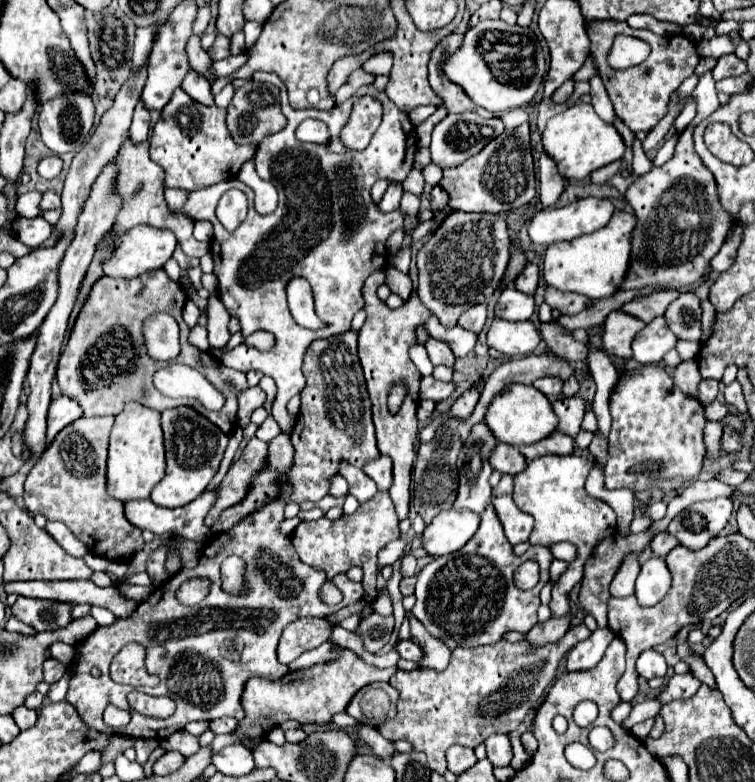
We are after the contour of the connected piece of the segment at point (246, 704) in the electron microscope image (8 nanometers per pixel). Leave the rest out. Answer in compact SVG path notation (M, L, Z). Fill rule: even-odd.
M343 650L341 656L329 664L317 664L305 670L289 672L277 682L251 678L243 686L241 704L245 708L245 718L239 722L237 734L247 738L249 748L255 748L273 726L279 726L285 720L297 720L301 724L317 724L317 726L327 724L331 722L333 714L345 712L351 696L355 696L359 688L373 684L377 680L389 682L393 672L395 668L369 666L351 650Z

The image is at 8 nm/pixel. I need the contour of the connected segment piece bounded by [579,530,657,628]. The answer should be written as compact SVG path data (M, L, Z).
M645 530L645 532L633 534L633 536L629 536L629 538L623 538L623 536L617 534L617 536L613 536L613 538L603 540L603 542L597 546L595 554L587 560L587 564L585 564L585 576L583 576L581 590L579 590L579 604L583 606L583 610L585 610L587 614L591 614L591 616L597 620L599 628L607 628L607 600L611 598L611 594L609 594L609 584L611 584L613 576L617 574L617 570L619 570L619 566L623 564L625 556L627 556L627 554L639 556L639 554L643 552L643 548L653 540L655 534L657 534L655 530Z

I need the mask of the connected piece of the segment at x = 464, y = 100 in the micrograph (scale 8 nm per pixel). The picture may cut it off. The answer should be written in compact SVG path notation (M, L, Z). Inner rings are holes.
M451 34L447 36L447 40L439 44L439 48L433 50L433 56L429 60L429 84L443 98L449 112L477 112L485 118L491 118L493 116L491 112L479 108L467 94L463 94L463 88L457 88L455 84L451 84L451 80L443 76L443 64L447 56L455 52L461 46L461 42L463 42L461 34Z

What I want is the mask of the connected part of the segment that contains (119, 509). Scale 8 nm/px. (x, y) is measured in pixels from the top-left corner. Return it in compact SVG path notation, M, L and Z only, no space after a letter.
M97 416L97 418L79 418L67 428L59 432L53 440L51 448L43 452L39 462L33 466L25 480L25 508L35 514L41 512L47 520L61 520L69 526L69 530L89 548L91 554L103 556L107 560L129 560L139 550L143 550L145 540L141 530L135 528L123 516L123 502L111 498L107 494L107 446L109 446L109 432L113 428L113 416Z

